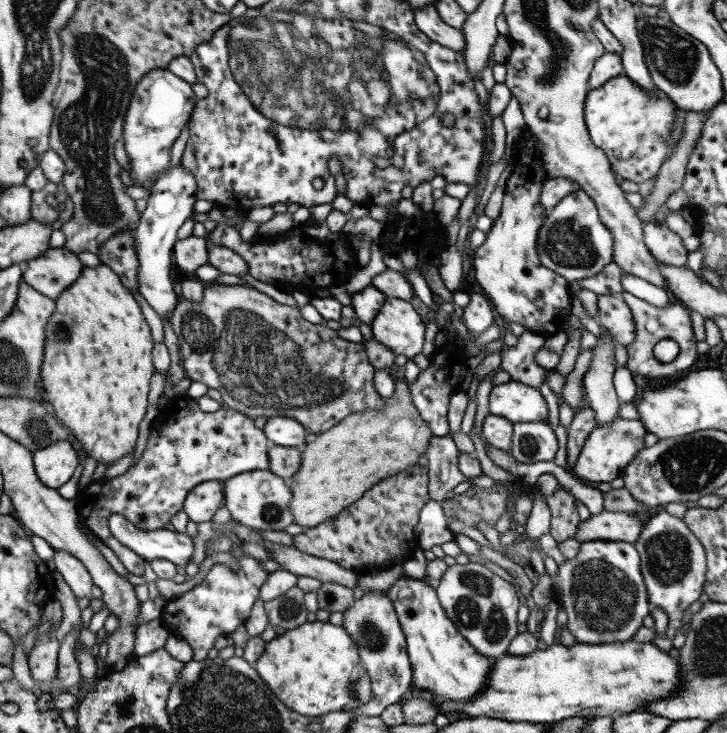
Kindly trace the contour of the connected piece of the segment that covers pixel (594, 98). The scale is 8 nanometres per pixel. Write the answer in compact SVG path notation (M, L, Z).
M624 74L611 78L599 87L588 91L585 98L584 116L594 146L606 154L616 177L640 185L640 183L654 179L663 162L669 158L673 122L676 120L679 109L670 98L664 100L658 91L642 88Z

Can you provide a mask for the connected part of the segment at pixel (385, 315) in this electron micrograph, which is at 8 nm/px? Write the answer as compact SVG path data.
M387 297L386 302L371 322L371 332L380 344L387 346L394 354L404 354L409 359L422 352L426 325L422 316L412 307L410 301Z

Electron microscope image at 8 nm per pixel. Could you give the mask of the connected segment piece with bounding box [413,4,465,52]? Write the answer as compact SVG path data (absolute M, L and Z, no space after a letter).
M434 4L424 8L414 8L413 20L415 25L434 42L458 52L465 49L464 33L446 24Z

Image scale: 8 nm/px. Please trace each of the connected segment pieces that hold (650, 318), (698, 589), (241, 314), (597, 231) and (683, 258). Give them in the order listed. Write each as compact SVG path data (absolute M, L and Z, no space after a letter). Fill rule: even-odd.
M628 292L619 295L620 298L631 308L636 327L636 338L634 342L626 345L628 348L628 363L625 367L630 372L640 374L646 382L666 383L673 381L686 374L690 366L696 360L696 337L692 331L692 321L690 319L690 310L677 299L670 296L669 303L666 307L656 307L647 301L638 299ZM664 339L672 339L680 345L680 352L676 360L664 363L654 356L654 347L657 342Z
M667 511L650 517L633 544L641 558L641 573L649 603L659 606L668 615L666 637L672 640L680 629L685 610L696 606L700 594L704 593L707 573L705 548L681 518Z
M211 284L205 288L203 299L199 303L181 297L169 319L172 323L172 328L178 335L181 363L190 380L201 382L210 388L216 388L222 395L223 404L226 408L237 410L251 419L255 420L258 417L264 417L272 420L272 418L280 418L280 416L282 418L292 418L292 420L296 420L308 432L317 435L325 430L334 428L338 422L341 422L346 416L350 416L350 414L356 414L355 412L365 410L381 411L385 407L385 399L374 389L373 376L376 368L369 361L363 342L354 343L342 339L338 336L337 330L329 328L325 323L313 324L306 321L300 314L300 307L298 305L297 307L292 307L280 304L274 301L272 297L254 288L250 288L250 286Z
M578 189L562 198L552 210L548 210L538 233L536 250L540 262L570 284L598 275L613 261L614 239L608 228L600 222L592 198Z
M653 220L643 226L645 245L658 262L681 267L688 260L689 250L684 246L683 240L665 222Z

